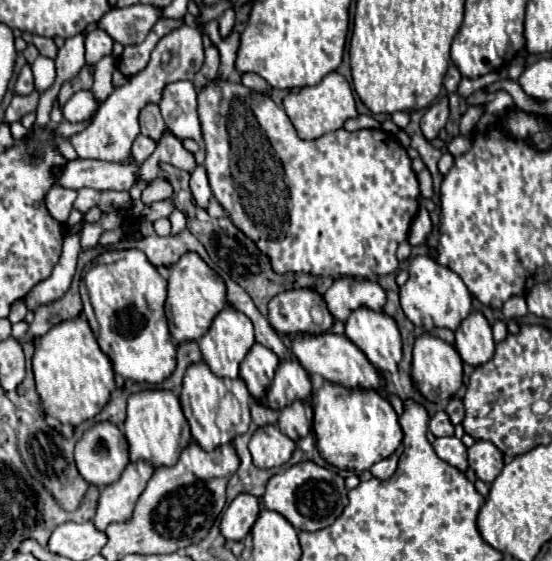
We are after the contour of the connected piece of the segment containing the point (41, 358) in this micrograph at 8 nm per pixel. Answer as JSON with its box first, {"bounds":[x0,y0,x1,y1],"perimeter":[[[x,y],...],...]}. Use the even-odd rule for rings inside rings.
{"bounds":[32,318,116,426],"perimeter":[[[84,318],[60,322],[42,336],[34,350],[32,370],[46,414],[52,414],[60,422],[72,426],[94,418],[108,404],[110,394],[114,392],[116,374],[112,362],[100,350],[96,336]]]}

